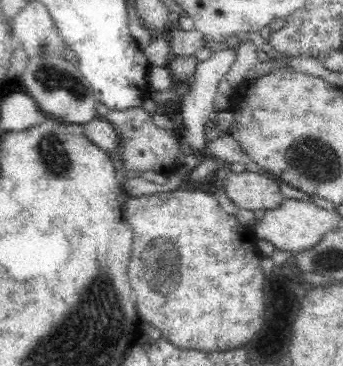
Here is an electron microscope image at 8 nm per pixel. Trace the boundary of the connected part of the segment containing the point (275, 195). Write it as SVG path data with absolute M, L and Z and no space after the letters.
M244 170L228 173L224 180L226 195L239 209L271 210L277 208L284 197L280 194L279 185L268 176Z

